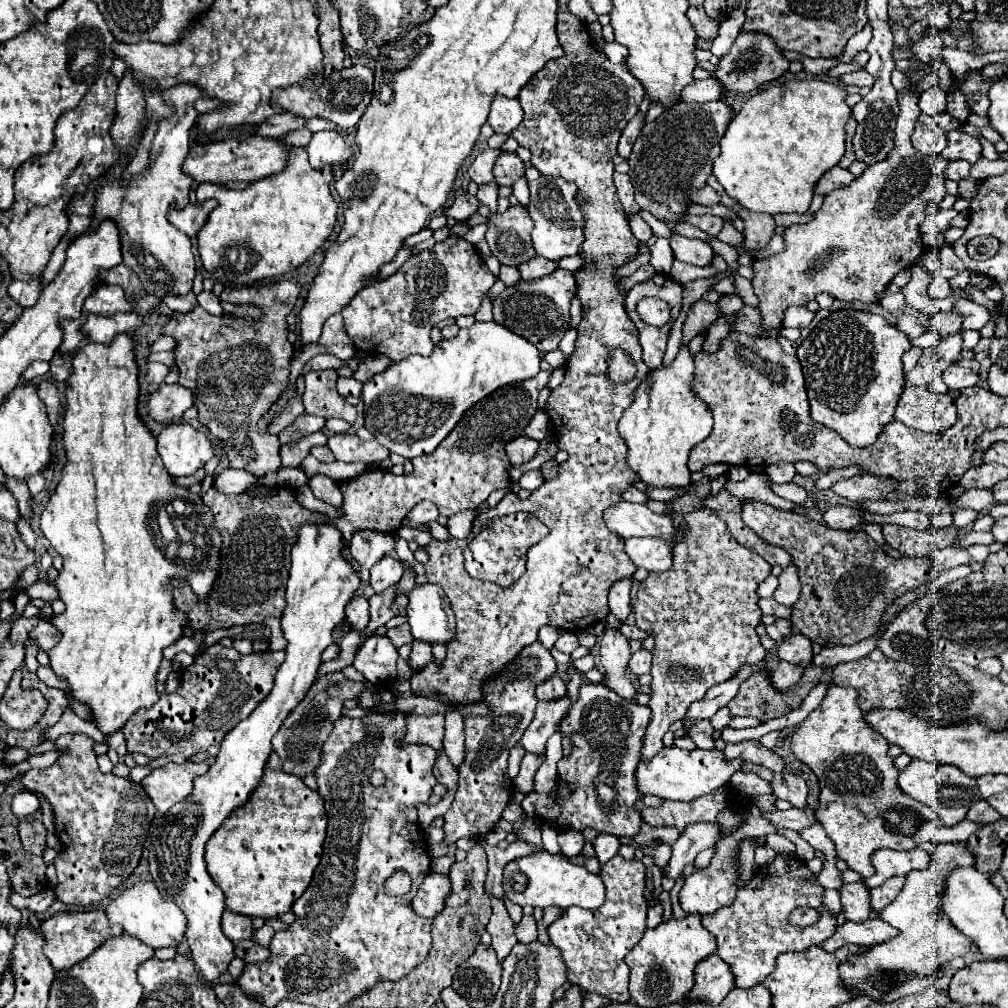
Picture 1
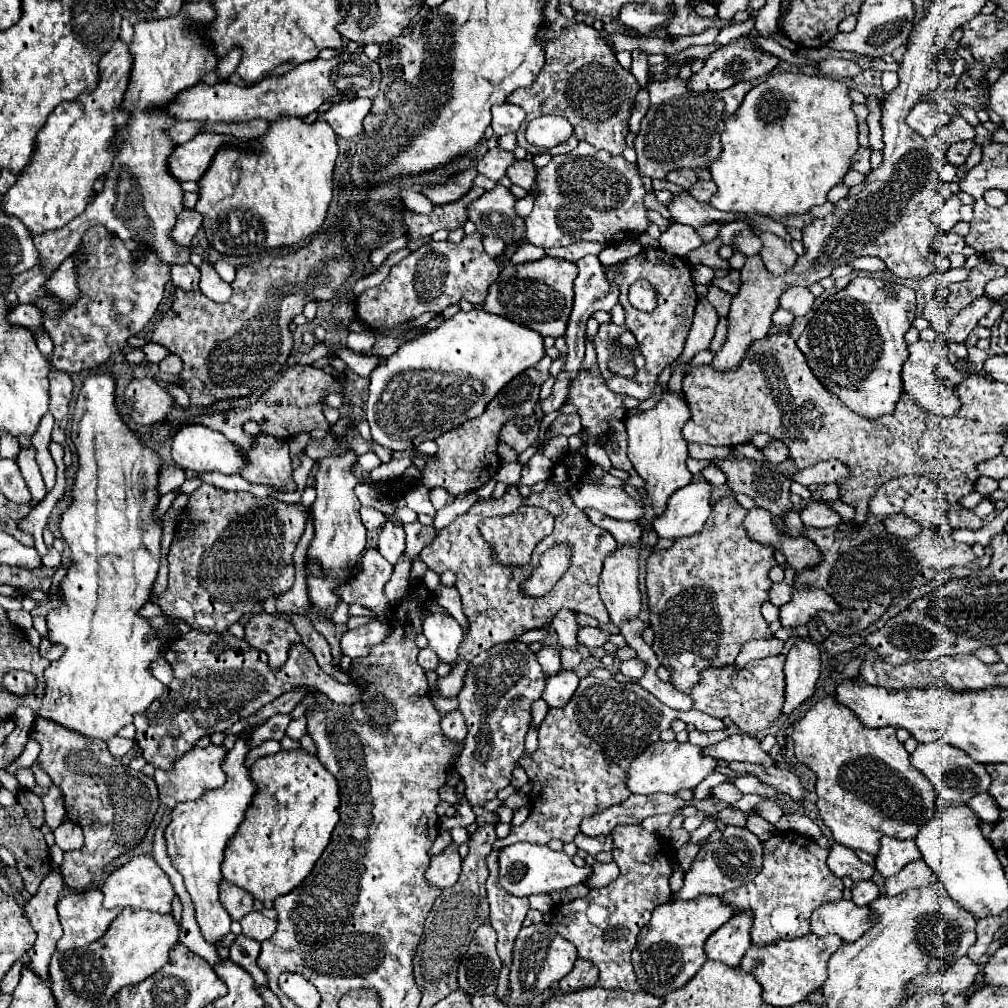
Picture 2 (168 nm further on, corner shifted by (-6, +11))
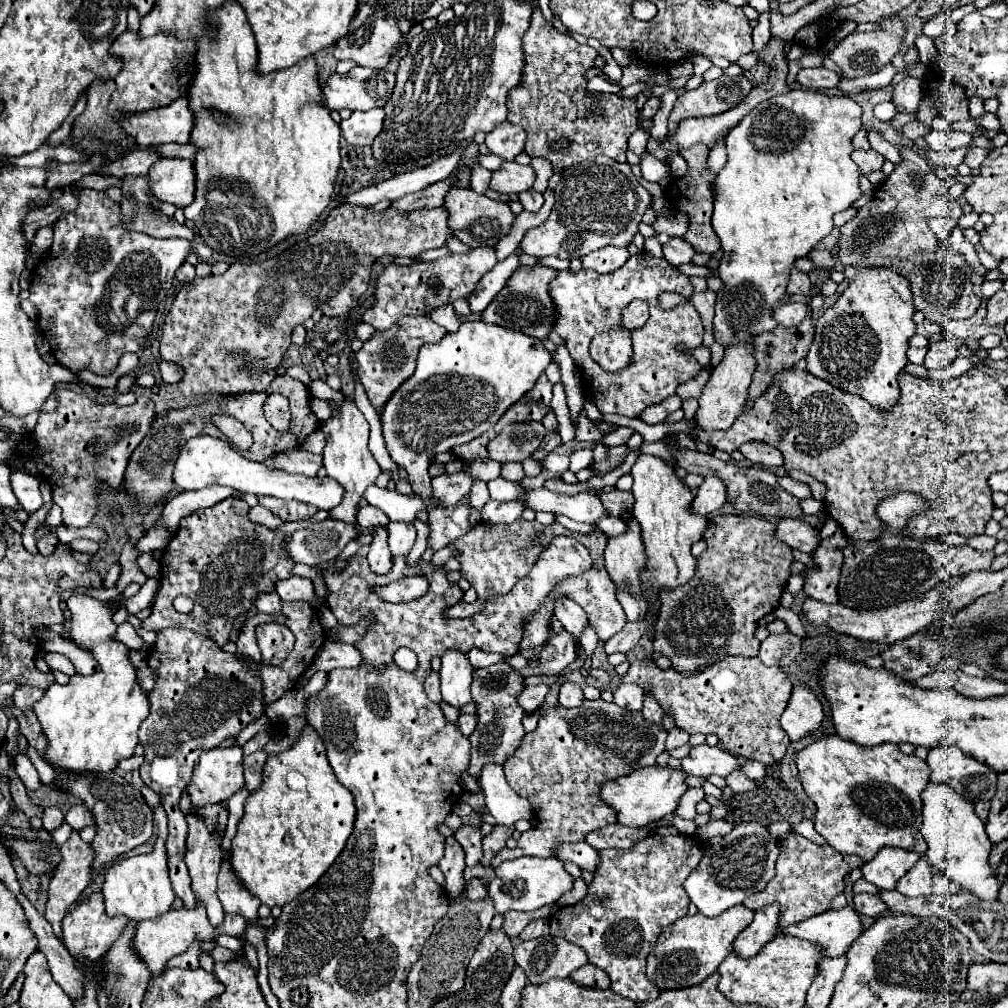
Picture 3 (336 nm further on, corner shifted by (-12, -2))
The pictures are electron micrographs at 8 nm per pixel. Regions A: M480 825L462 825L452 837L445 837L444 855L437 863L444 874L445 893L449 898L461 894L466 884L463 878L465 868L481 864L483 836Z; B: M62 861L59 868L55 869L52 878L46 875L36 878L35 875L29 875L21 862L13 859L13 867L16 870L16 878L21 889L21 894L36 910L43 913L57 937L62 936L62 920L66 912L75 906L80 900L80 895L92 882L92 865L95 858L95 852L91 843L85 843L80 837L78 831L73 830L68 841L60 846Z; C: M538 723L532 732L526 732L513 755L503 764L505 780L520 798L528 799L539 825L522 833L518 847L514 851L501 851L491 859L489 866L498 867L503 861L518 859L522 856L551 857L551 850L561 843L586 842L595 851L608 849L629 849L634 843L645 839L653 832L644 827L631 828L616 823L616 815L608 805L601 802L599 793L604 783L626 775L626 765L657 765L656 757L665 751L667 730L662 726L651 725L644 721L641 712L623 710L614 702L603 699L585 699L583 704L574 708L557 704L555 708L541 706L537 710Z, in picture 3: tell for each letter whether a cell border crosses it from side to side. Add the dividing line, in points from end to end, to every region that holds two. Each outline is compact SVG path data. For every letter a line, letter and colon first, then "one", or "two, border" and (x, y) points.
A: two, border (452, 836), (463, 848), (464, 864), (466, 866)
B: two, border (51, 878), (48, 881), (44, 913)
C: two, border (615, 823), (592, 829), (585, 836), (585, 841)

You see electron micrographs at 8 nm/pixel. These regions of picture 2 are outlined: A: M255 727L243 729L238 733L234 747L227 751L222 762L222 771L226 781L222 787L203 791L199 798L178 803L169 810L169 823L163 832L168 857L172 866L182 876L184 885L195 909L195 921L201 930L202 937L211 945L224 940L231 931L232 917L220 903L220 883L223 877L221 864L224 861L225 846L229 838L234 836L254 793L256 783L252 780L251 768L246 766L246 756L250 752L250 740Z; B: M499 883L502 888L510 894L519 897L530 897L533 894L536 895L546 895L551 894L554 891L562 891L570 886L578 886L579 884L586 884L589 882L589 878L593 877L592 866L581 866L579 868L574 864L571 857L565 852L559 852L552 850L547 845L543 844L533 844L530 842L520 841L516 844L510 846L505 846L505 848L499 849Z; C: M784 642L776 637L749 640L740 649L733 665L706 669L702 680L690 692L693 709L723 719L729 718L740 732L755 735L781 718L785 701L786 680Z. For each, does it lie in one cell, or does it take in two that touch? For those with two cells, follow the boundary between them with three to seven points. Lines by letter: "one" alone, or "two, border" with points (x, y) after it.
A: one
B: one
C: two, border (782, 654), (757, 658), (750, 661), (740, 670), (732, 665)

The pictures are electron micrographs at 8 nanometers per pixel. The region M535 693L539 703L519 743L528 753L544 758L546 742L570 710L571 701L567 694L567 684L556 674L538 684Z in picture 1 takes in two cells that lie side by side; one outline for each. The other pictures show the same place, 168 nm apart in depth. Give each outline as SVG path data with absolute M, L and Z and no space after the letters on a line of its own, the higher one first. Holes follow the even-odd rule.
M556 674L548 677L547 681L536 686L536 696L539 701L554 701L567 695L567 684Z
M569 694L560 697L559 700L539 701L532 721L519 741L524 746L524 750L544 758L546 742L557 731L570 706Z

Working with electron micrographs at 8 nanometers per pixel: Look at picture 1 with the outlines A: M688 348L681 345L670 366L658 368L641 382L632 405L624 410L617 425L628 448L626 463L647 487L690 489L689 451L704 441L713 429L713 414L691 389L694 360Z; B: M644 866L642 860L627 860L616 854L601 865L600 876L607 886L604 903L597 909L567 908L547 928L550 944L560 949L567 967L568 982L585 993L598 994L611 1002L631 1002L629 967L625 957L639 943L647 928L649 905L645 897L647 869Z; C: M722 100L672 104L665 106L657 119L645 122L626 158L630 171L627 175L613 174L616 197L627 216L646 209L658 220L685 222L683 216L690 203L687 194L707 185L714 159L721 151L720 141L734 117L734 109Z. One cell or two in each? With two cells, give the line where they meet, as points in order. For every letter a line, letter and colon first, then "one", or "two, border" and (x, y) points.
A: one
B: one
C: two, border (627, 173), (634, 189), (635, 202), (640, 208)

